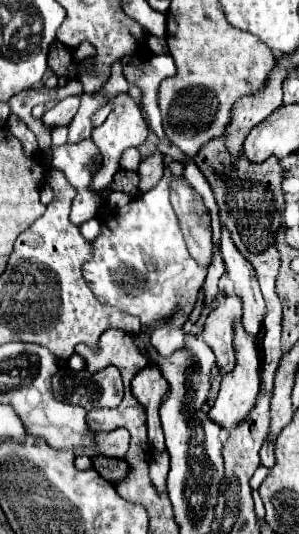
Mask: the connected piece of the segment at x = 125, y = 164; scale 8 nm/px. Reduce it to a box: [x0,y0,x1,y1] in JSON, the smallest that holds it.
[119,148,141,170]

